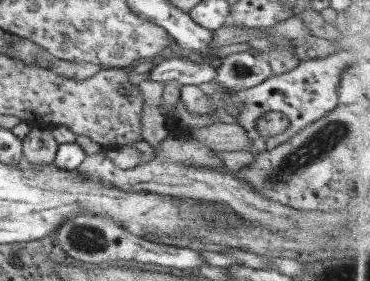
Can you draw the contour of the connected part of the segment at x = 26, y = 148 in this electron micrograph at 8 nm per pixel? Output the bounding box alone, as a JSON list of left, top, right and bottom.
[22,126,58,166]

